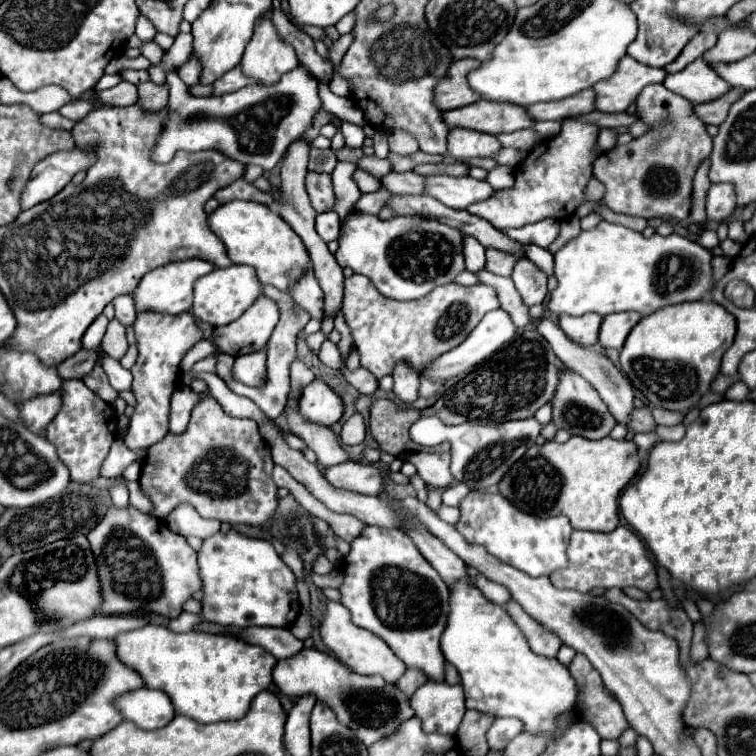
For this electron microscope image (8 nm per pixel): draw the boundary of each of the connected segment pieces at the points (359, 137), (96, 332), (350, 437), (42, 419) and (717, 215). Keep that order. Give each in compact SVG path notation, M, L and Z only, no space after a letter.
M341 121L341 131L343 131L347 147L361 147L363 145L365 135L363 135L363 129L359 125L353 125L349 121Z
M99 315L91 325L89 325L89 329L85 331L85 335L83 335L83 349L89 349L89 351L97 351L99 349L99 345L101 345L101 339L103 339L103 335L105 335L105 329L107 329L107 317L105 315Z
M354 414L343 425L340 437L346 445L357 445L364 441L366 425L361 414Z
M55 391L55 393L25 401L19 407L19 415L21 415L21 421L27 425L27 429L31 429L31 433L41 433L53 421L59 409L61 409L61 393Z
M717 183L711 185L707 193L707 219L721 223L731 219L735 211L735 189L729 183Z

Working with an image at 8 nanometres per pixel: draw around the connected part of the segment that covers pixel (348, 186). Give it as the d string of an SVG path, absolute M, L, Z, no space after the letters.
M337 161L337 167L335 171L331 173L333 175L333 189L335 189L335 211L341 219L341 223L345 223L345 219L349 217L355 201L361 197L361 191L357 189L355 181L353 181L353 171L357 169L355 163L341 163Z

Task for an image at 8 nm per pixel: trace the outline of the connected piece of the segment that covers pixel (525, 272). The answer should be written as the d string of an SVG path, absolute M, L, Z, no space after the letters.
M519 259L515 263L511 279L513 279L513 283L515 283L515 287L517 287L521 299L523 299L523 303L527 307L533 307L533 305L545 301L545 295L547 295L547 277L531 261Z

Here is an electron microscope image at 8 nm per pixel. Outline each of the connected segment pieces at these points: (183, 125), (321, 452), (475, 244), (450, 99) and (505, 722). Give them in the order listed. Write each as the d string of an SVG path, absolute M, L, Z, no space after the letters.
M303 65L285 73L281 81L271 87L249 85L219 97L189 95L187 85L175 71L169 73L169 87L169 117L151 151L151 161L155 163L169 163L177 151L213 149L243 165L253 163L269 171L279 163L287 147L303 137L321 107L317 79L311 77Z
M299 403L287 411L287 425L289 425L289 431L293 435L301 437L305 441L305 445L317 453L317 461L321 467L339 465L339 463L349 459L347 451L339 445L333 429L307 421L299 413Z
M465 235L463 239L463 257L467 271L481 271L485 267L485 247L475 239Z
M457 59L451 63L447 77L435 87L435 103L439 109L449 111L455 107L465 107L475 101L479 101L479 93L471 91L467 85L467 73L471 69L477 69L481 61L475 59Z
M495 719L487 731L487 743L491 751L503 751L507 743L519 735L521 721L517 719Z

